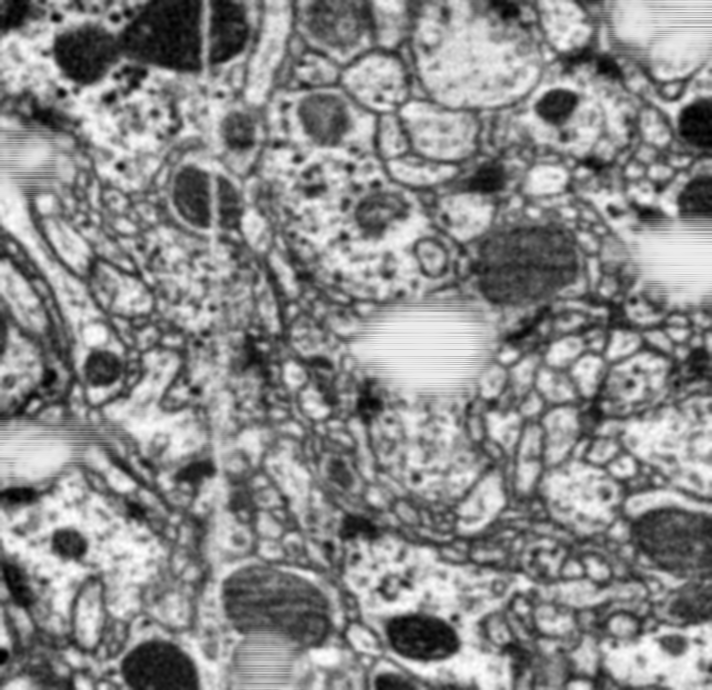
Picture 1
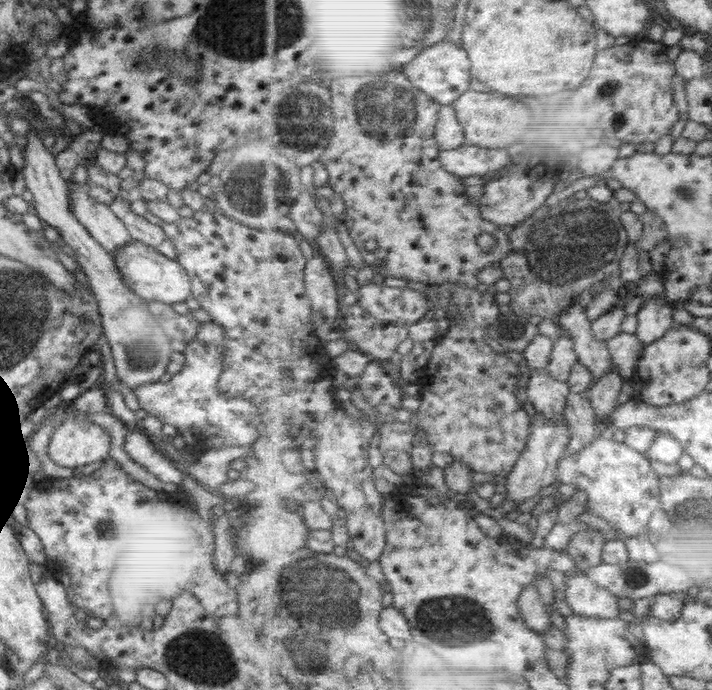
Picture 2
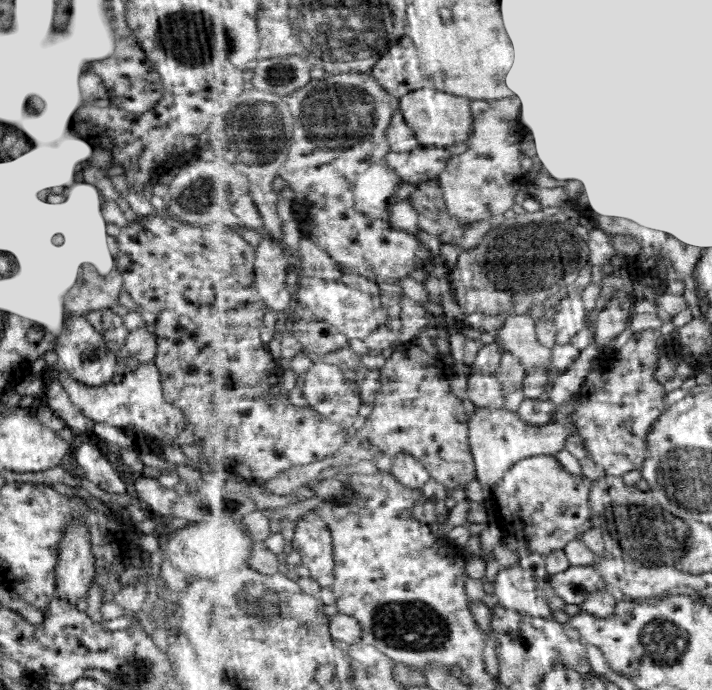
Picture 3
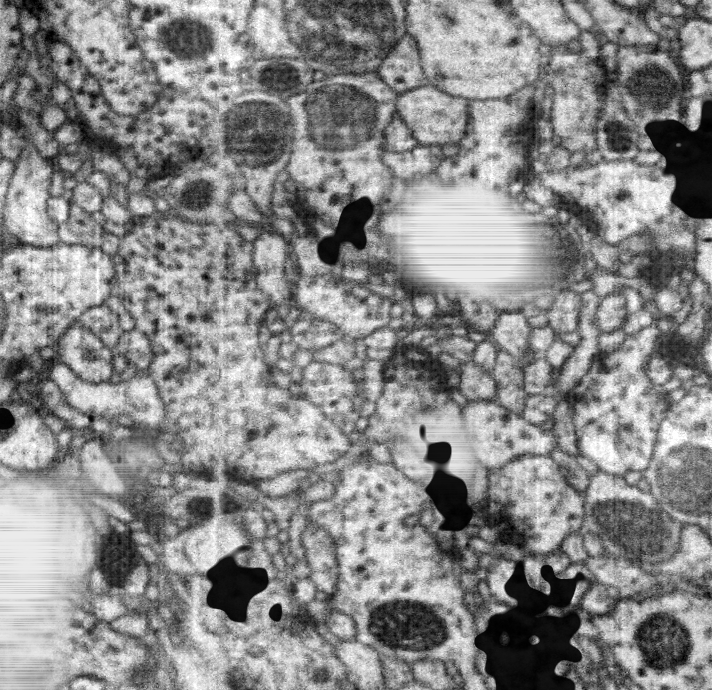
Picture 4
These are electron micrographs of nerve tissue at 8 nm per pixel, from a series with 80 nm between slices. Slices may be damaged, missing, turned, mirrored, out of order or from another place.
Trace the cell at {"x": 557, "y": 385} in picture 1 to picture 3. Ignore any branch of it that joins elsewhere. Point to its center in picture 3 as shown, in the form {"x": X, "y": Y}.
{"x": 519, "y": 336}

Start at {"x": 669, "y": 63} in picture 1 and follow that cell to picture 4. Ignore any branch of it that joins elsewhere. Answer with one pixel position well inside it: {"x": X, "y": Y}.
{"x": 704, "y": 44}

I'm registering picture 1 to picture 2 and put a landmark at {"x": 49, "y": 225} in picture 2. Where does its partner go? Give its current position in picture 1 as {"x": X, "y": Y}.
{"x": 10, "y": 241}

